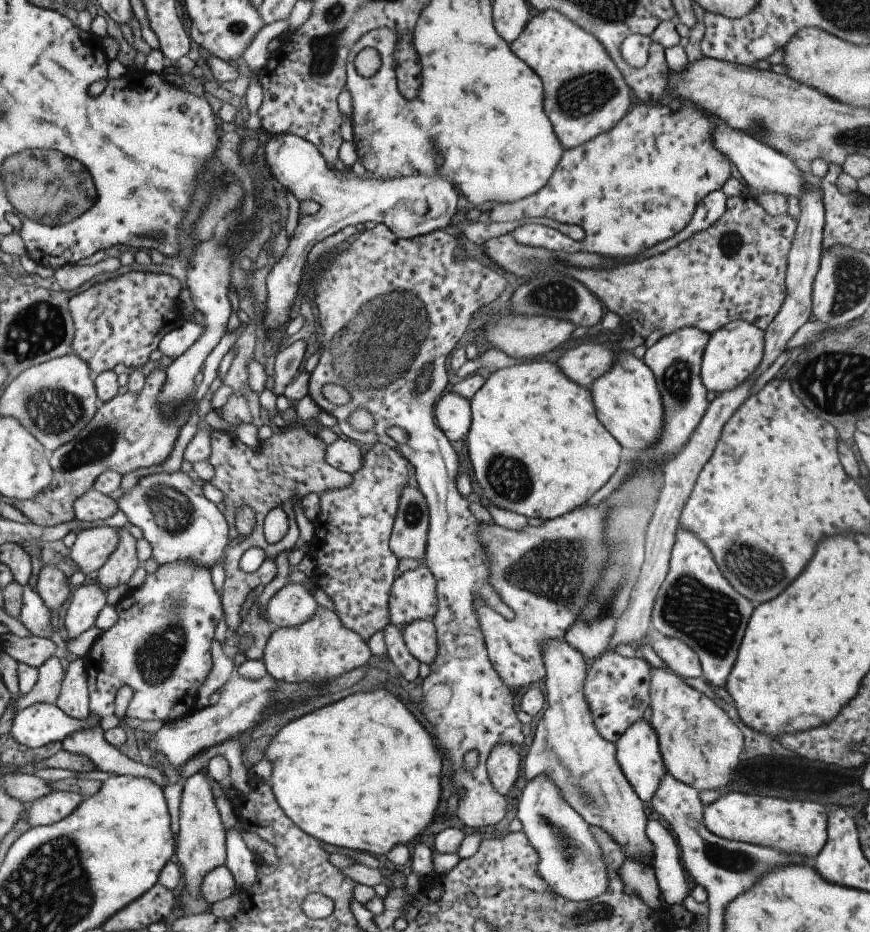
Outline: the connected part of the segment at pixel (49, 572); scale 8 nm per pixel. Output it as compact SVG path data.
M45 565L40 570L36 588L54 614L65 604L65 598L69 594L67 585L68 577L59 568Z

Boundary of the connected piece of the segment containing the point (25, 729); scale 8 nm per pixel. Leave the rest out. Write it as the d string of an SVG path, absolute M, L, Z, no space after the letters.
M39 703L17 712L10 735L19 744L41 748L49 742L63 742L73 731L98 725L98 716L84 714L79 719L69 717L58 705Z

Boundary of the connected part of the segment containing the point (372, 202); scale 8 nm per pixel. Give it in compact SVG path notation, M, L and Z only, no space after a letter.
M289 133L270 135L263 146L263 158L270 175L287 191L297 202L303 200L313 200L319 204L319 210L312 215L298 215L297 224L293 235L288 240L281 258L272 266L266 277L266 299L265 311L262 316L261 325L266 331L275 331L287 322L289 310L297 290L299 290L299 280L305 264L307 253L318 241L331 236L334 232L353 224L359 226L366 220L385 225L397 238L412 239L418 236L429 234L436 230L443 230L451 222L451 218L457 212L457 190L445 178L439 174L431 177L423 175L411 175L406 177L395 177L394 179L381 179L373 176L345 178L330 169L317 149L306 140Z

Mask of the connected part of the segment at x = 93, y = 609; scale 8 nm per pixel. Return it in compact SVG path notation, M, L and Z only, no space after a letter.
M97 583L75 587L63 623L69 639L94 625L97 613L106 605L105 597L105 590Z

